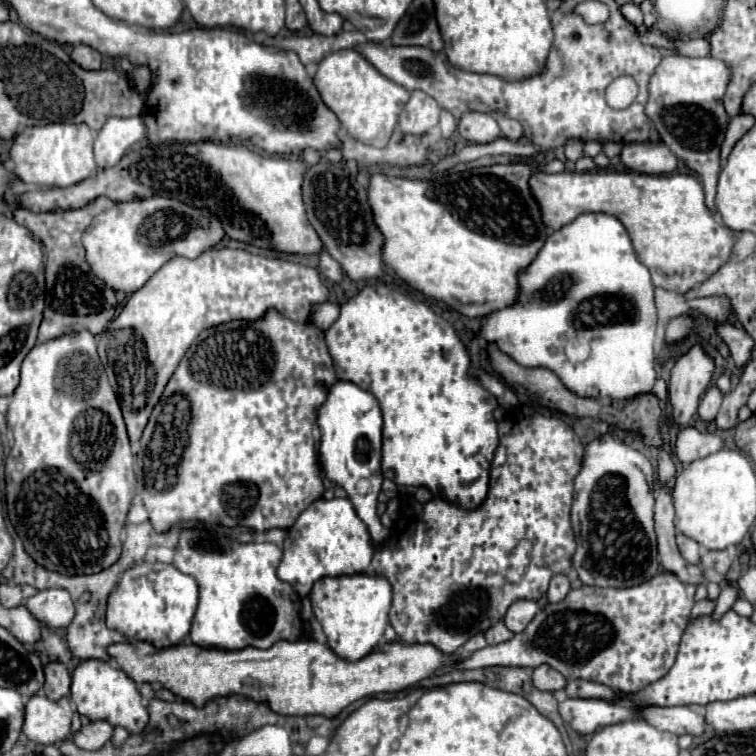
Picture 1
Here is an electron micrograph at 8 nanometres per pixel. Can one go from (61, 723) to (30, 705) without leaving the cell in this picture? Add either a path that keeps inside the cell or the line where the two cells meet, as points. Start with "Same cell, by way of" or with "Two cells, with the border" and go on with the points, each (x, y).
Same cell, by way of (51, 711), (41, 703)

